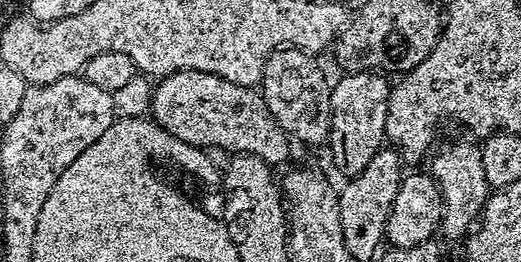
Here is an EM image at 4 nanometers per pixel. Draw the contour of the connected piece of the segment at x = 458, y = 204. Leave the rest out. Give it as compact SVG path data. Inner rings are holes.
M464 137L447 143L441 151L438 149L432 155L434 158L433 167L431 167L433 178L441 187L440 233L459 240L464 239L474 229L491 193L491 188L487 184L487 175L483 173L481 146L472 137Z

